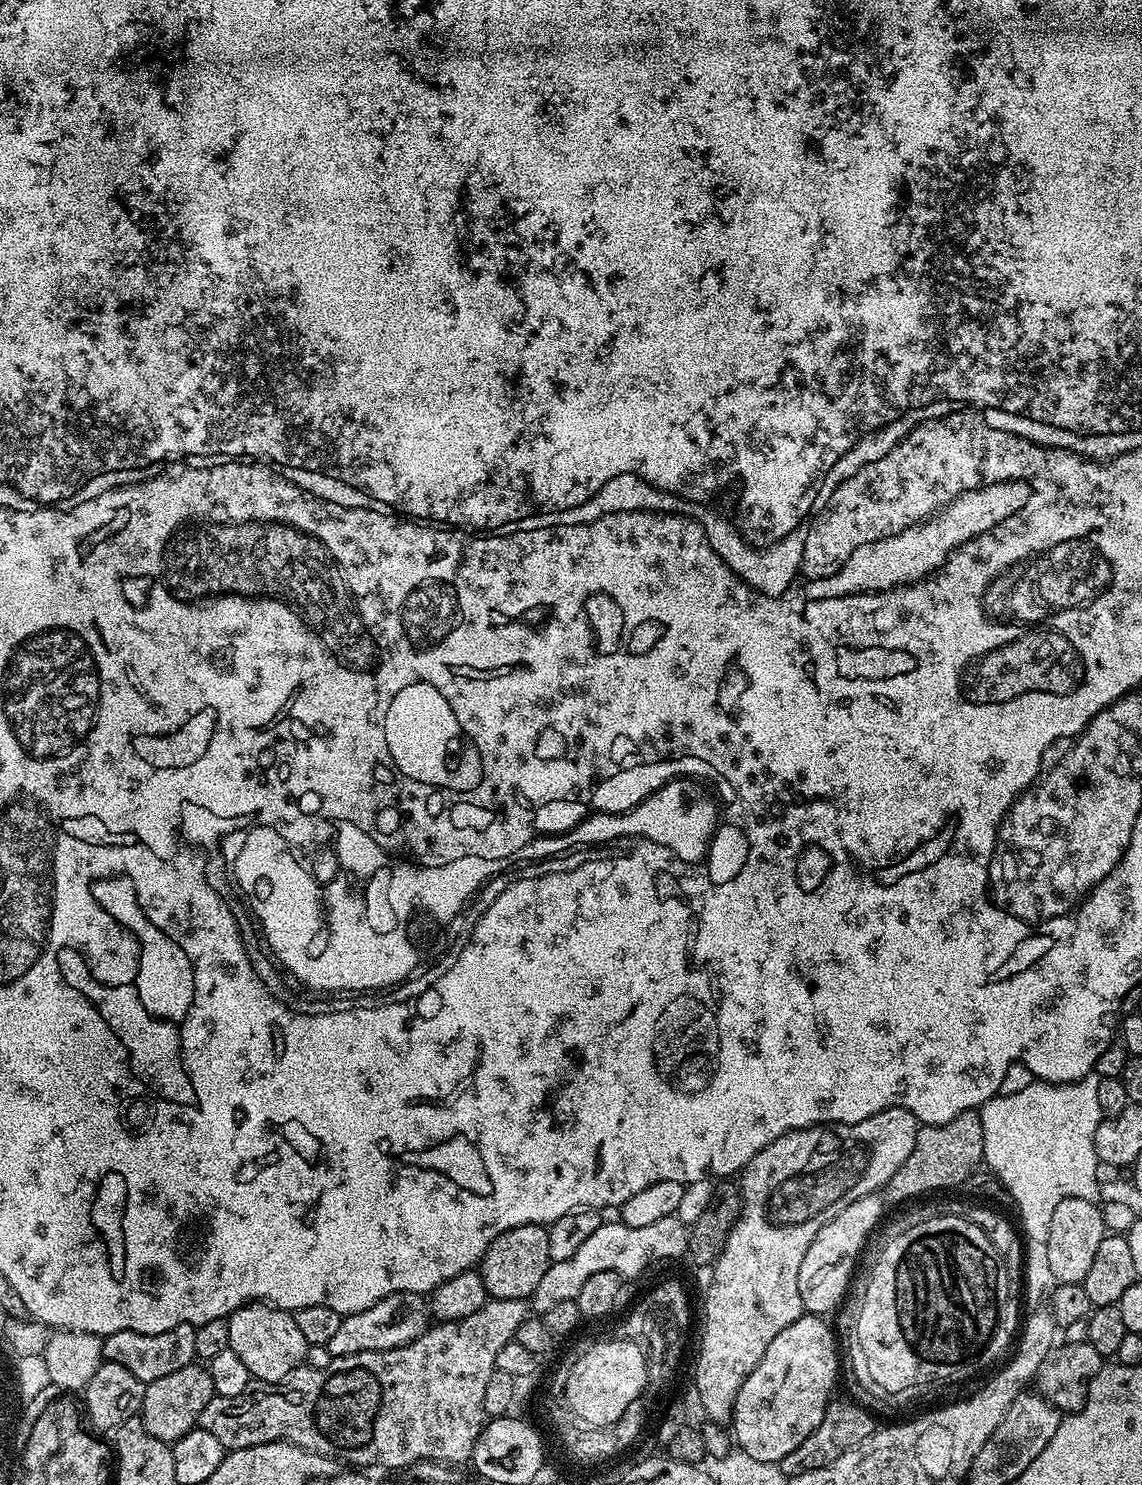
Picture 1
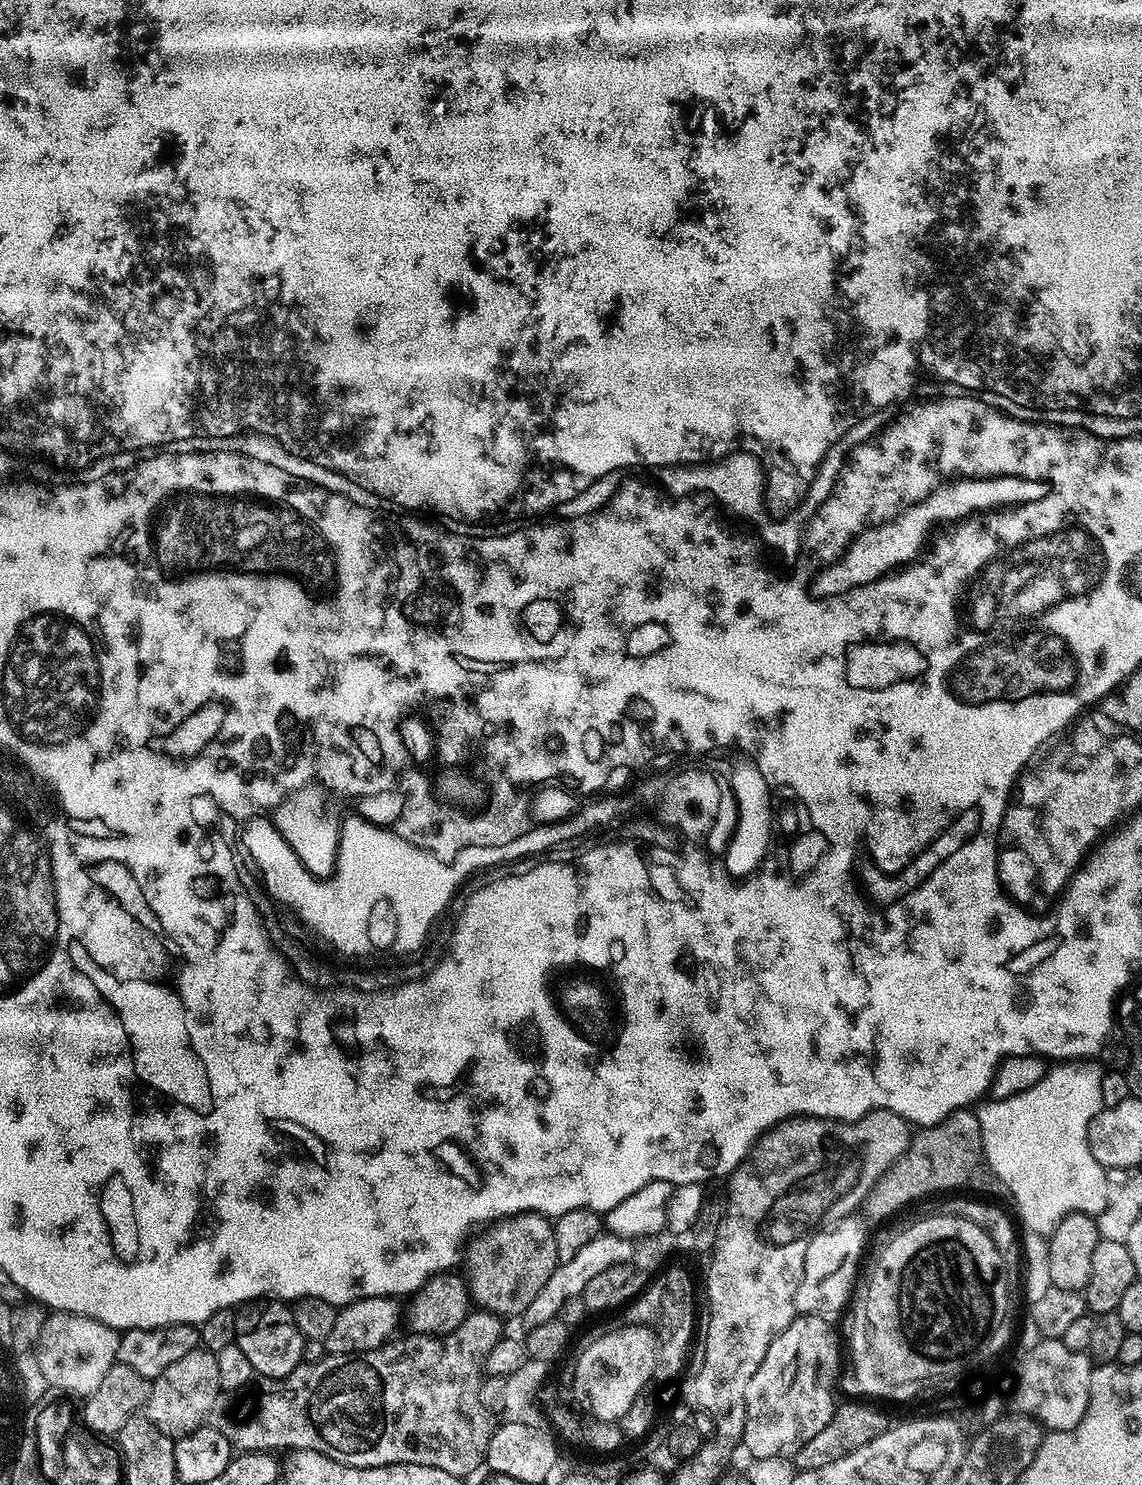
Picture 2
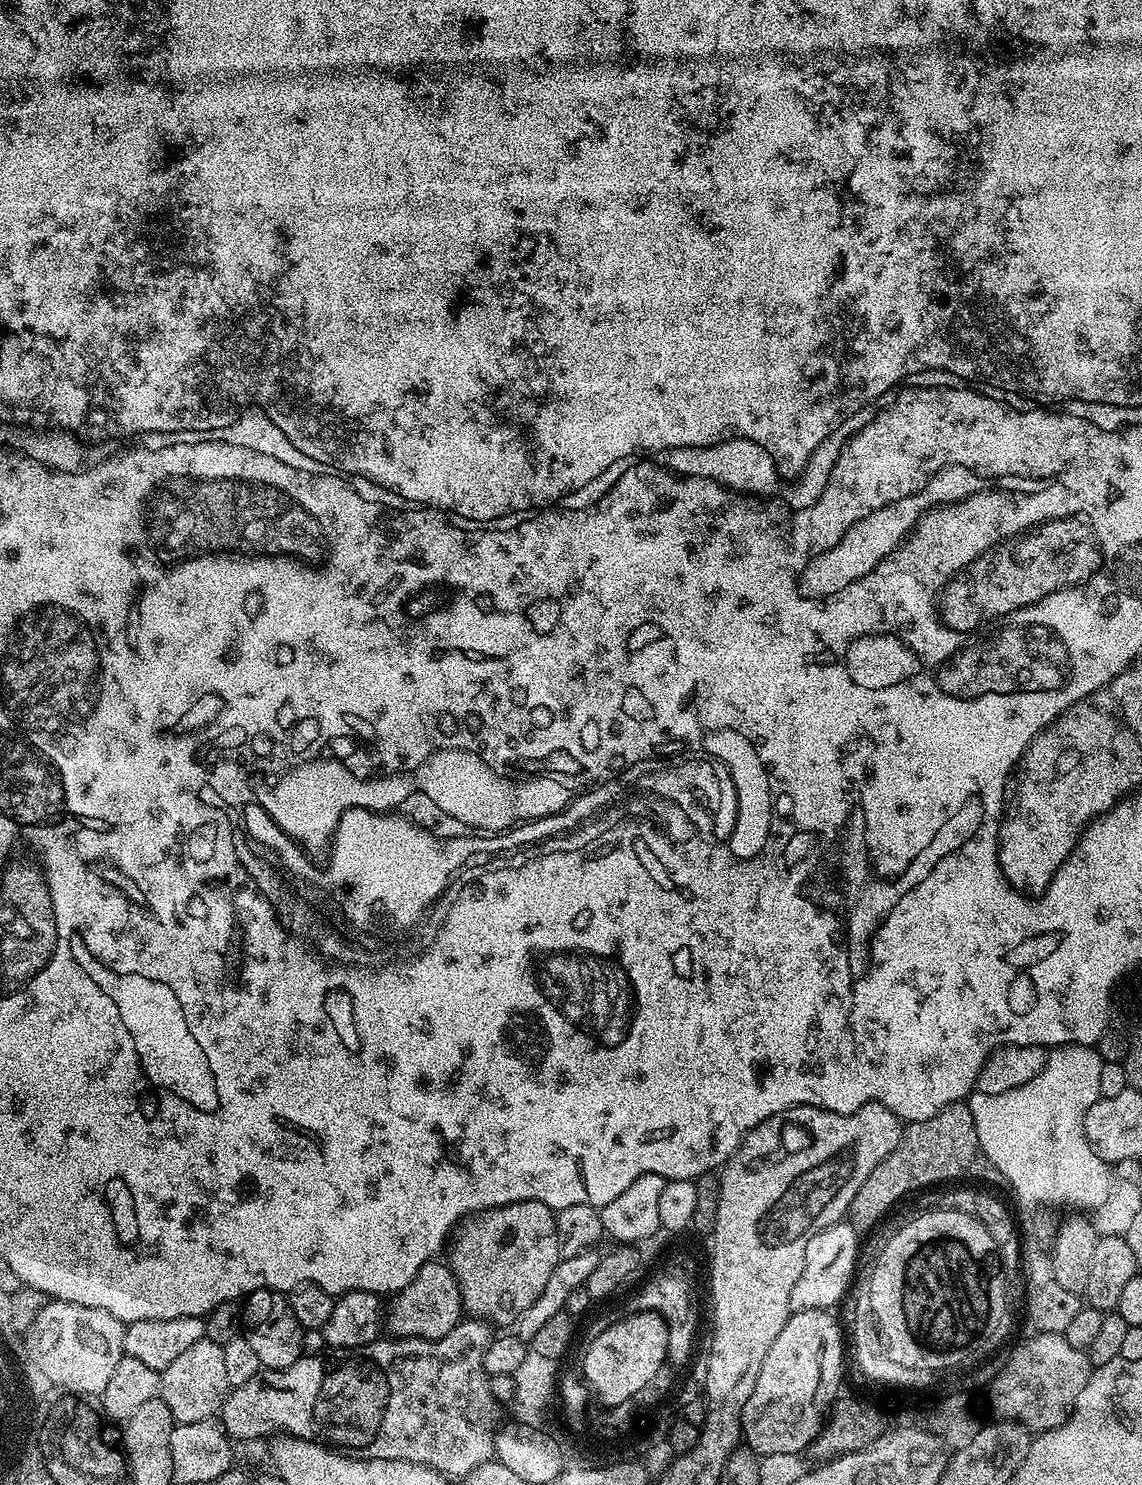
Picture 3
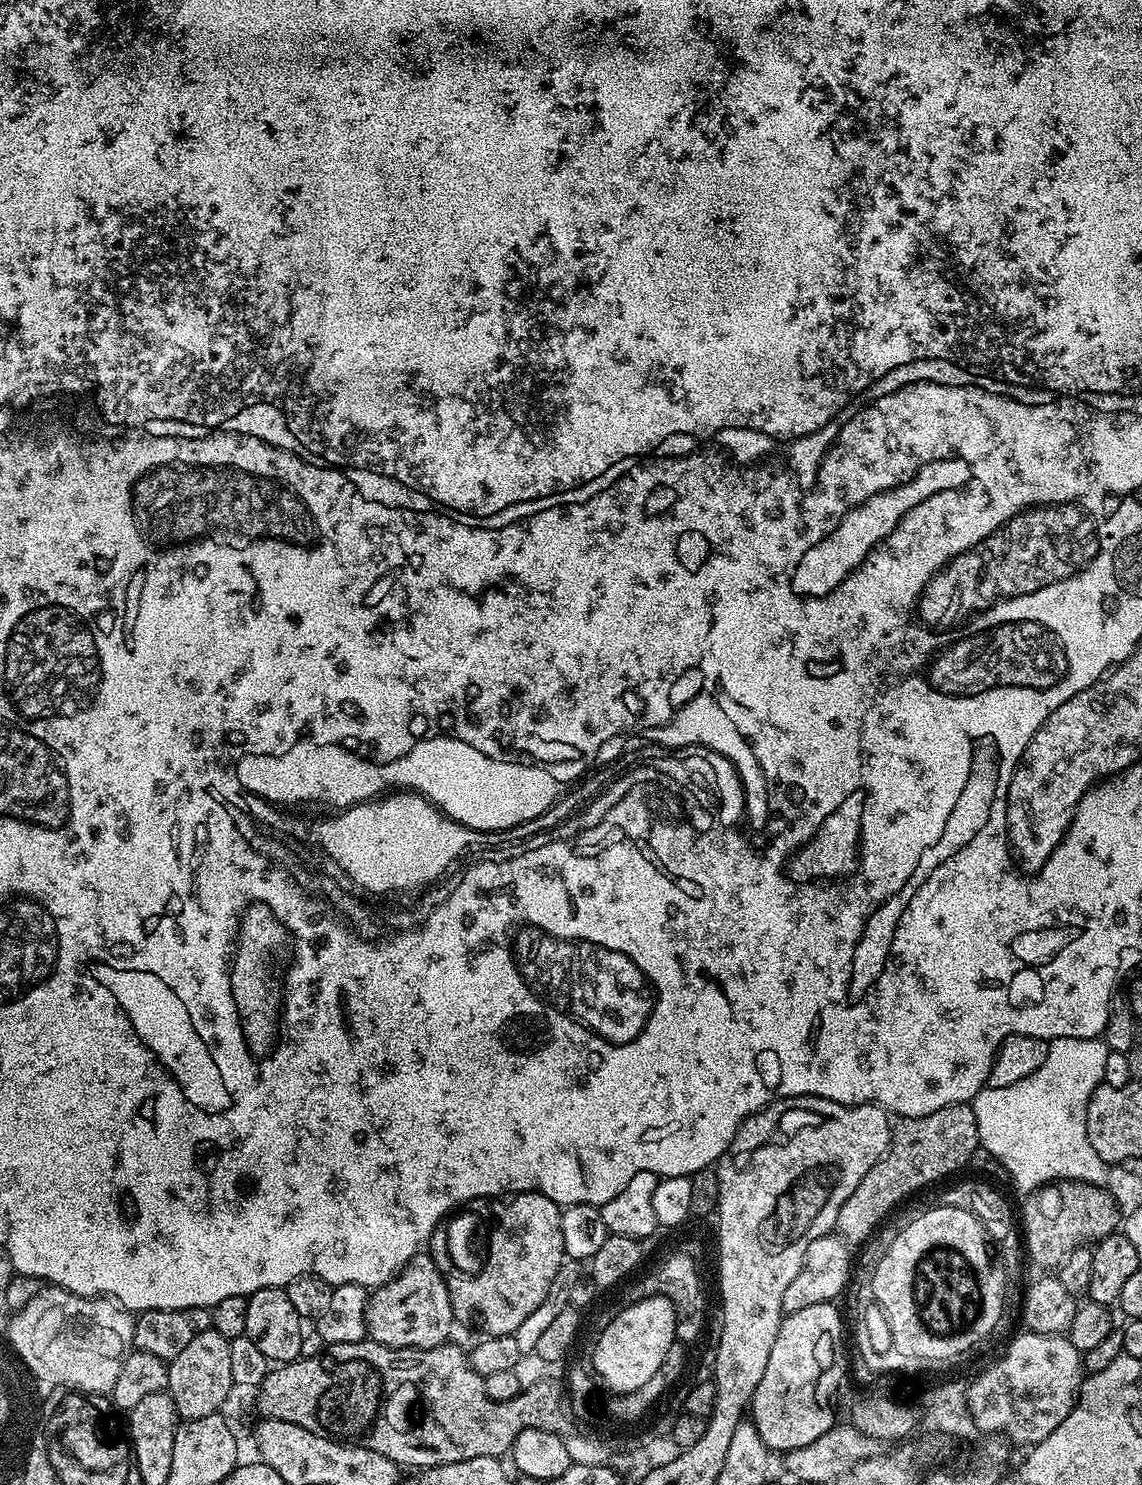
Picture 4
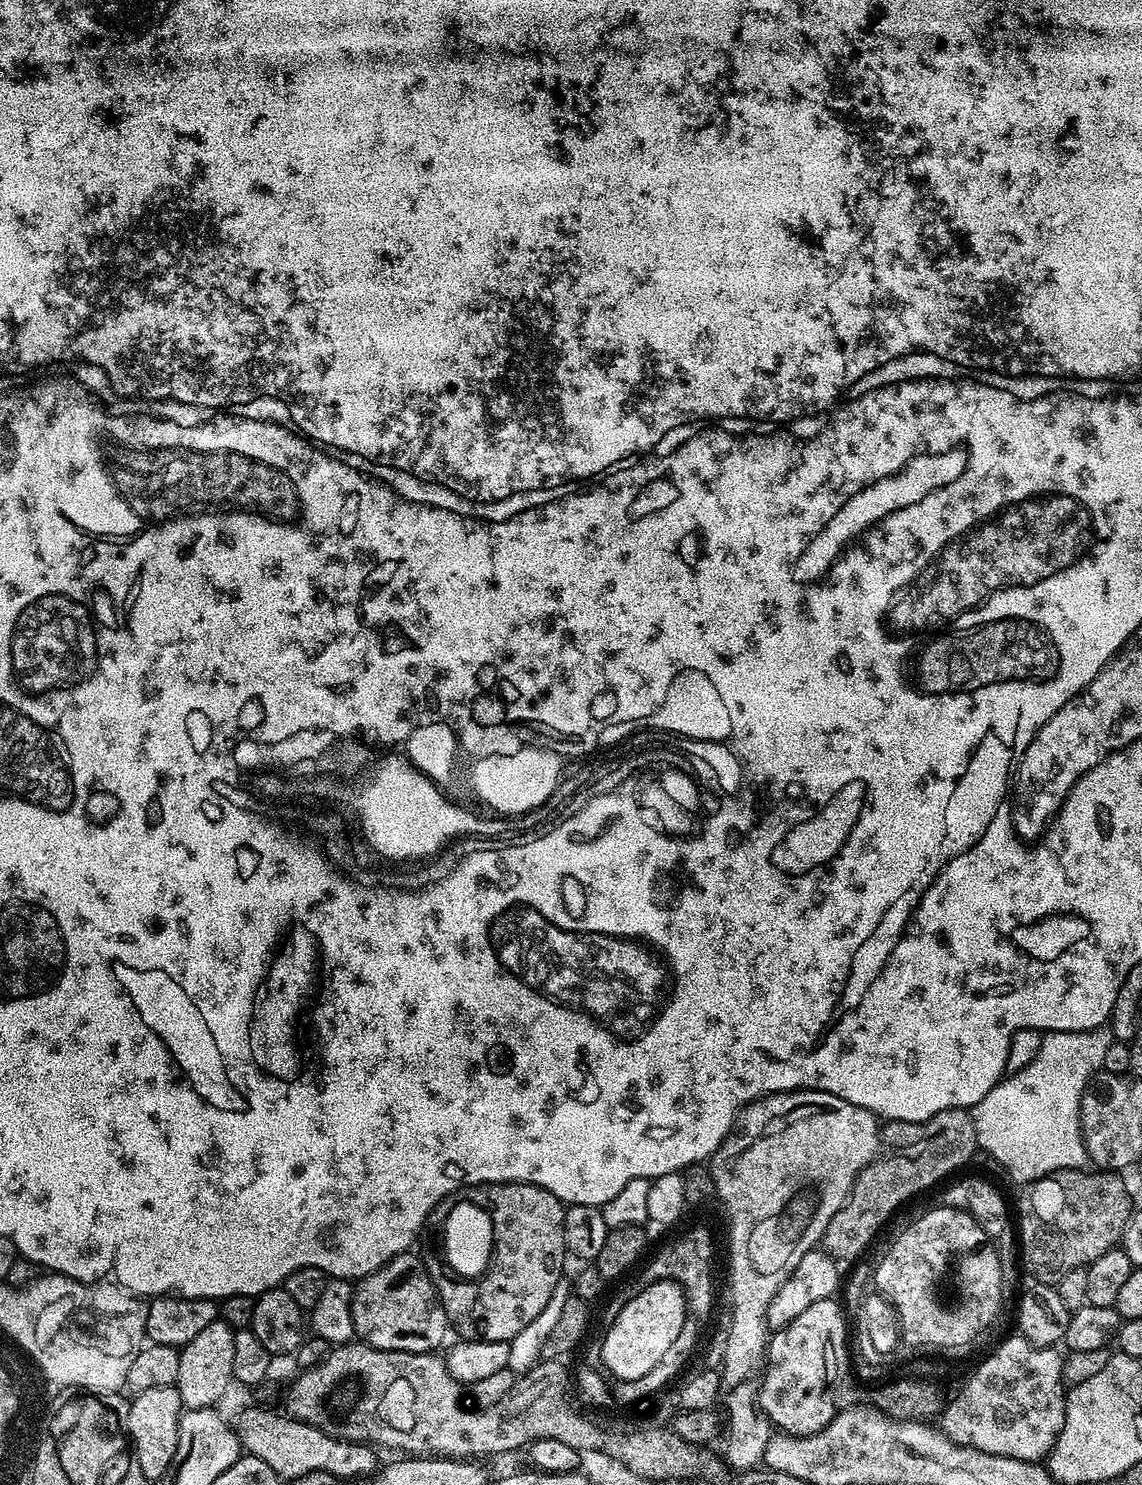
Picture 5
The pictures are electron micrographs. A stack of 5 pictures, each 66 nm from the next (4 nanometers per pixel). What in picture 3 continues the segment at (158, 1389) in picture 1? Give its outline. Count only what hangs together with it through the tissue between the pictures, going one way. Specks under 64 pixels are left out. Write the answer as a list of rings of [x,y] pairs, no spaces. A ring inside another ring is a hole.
[[[207,1337],[194,1342],[160,1375],[160,1402],[170,1412],[169,1417],[179,1424],[211,1419],[224,1403],[229,1391],[223,1364],[223,1345],[210,1342]]]

